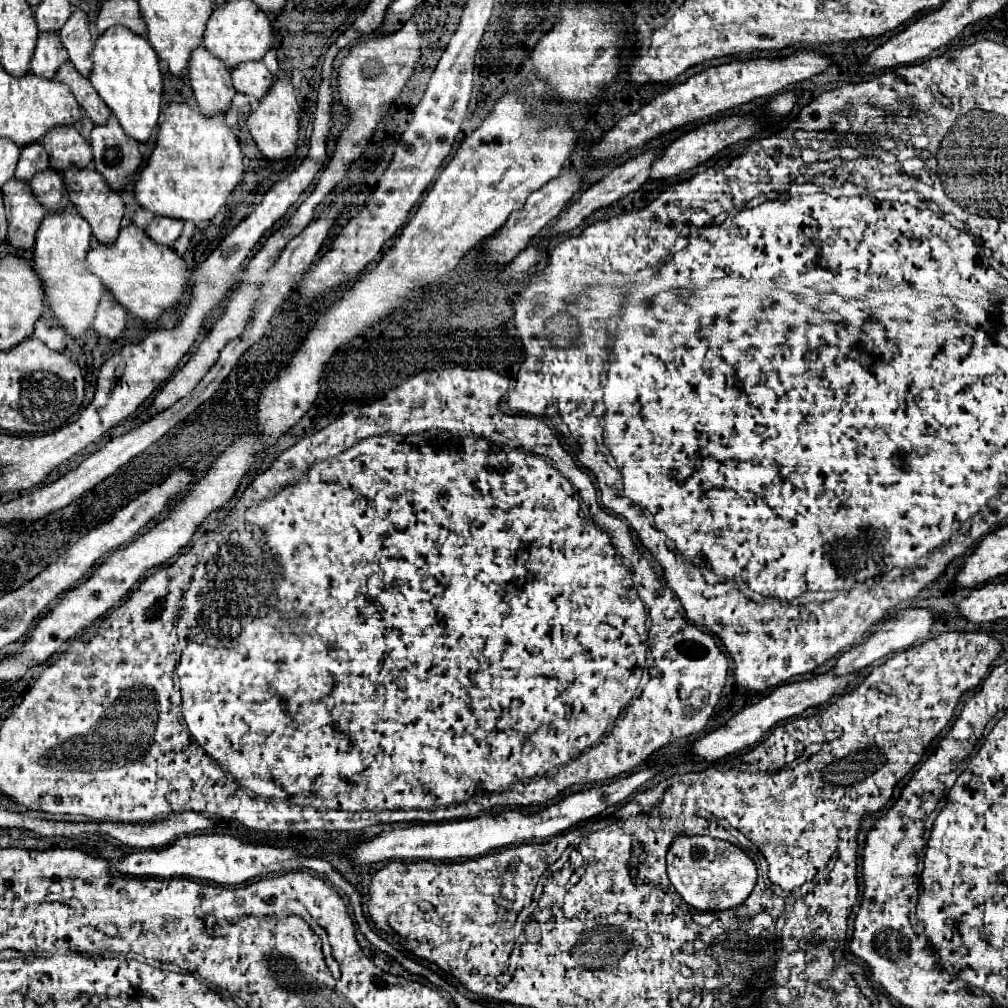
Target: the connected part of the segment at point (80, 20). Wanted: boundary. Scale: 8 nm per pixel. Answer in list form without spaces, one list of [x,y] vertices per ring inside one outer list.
[[[74,10],[66,24],[60,30],[62,44],[68,50],[68,56],[74,64],[74,68],[82,74],[88,76],[92,62],[90,62],[90,50],[92,50],[92,36],[88,32],[88,18],[82,10]]]

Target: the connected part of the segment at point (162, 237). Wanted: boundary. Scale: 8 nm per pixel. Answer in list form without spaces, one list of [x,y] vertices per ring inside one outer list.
[[[154,216],[154,220],[146,228],[146,234],[158,244],[174,246],[176,238],[182,234],[182,226],[184,226],[184,222],[178,222],[178,218],[158,218],[158,216]]]

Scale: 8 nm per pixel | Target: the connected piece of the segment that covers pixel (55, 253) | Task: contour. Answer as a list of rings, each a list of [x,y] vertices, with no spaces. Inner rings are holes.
[[[70,206],[66,214],[46,214],[38,226],[34,242],[34,270],[42,278],[48,306],[52,308],[58,324],[74,338],[82,336],[92,326],[94,312],[104,290],[102,280],[96,274],[90,274],[90,268],[86,266],[90,242],[92,230],[74,206]]]

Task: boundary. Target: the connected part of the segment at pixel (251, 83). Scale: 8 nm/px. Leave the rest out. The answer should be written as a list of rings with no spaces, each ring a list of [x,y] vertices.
[[[244,62],[238,70],[230,70],[234,88],[242,94],[250,94],[260,100],[272,84],[272,72],[264,66],[264,62]]]

